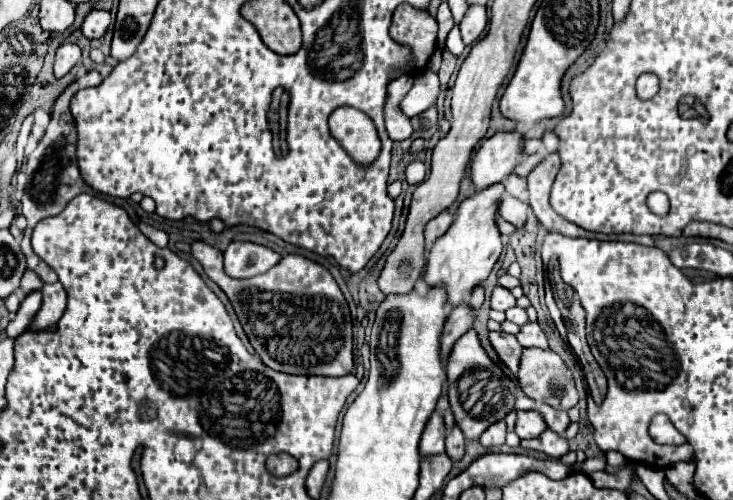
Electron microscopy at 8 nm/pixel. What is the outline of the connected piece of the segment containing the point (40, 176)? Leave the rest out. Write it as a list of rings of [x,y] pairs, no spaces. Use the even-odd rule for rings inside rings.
[[[91,70],[87,72],[83,78],[75,80],[55,102],[53,106],[53,112],[51,112],[51,124],[43,136],[43,140],[39,142],[39,146],[35,148],[35,152],[29,156],[29,164],[25,164],[25,170],[27,170],[27,186],[25,186],[25,196],[21,200],[21,212],[25,214],[27,218],[27,228],[23,232],[23,240],[21,240],[21,250],[27,258],[27,268],[33,270],[45,284],[53,284],[57,282],[57,274],[41,260],[37,260],[37,256],[33,256],[33,248],[31,248],[31,232],[35,228],[35,224],[43,218],[47,218],[47,204],[59,204],[59,208],[65,208],[67,202],[81,194],[81,192],[91,192],[89,186],[83,182],[81,176],[77,176],[77,170],[75,170],[75,134],[77,134],[77,128],[73,124],[73,116],[69,114],[69,100],[73,98],[73,94],[81,88],[89,88],[89,86],[99,86],[101,84],[101,74]],[[59,188],[61,188],[61,194],[59,194]],[[61,196],[61,198],[57,198]]]

